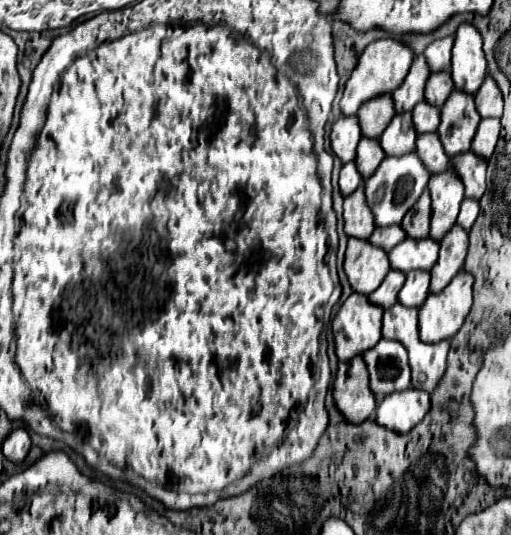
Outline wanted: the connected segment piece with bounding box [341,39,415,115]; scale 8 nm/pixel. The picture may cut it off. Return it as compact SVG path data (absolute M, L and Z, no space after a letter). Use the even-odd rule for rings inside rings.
M377 39L377 41L369 43L365 47L365 51L361 53L359 63L353 69L353 73L351 73L351 77L345 85L345 93L343 93L343 99L341 99L343 115L355 115L357 109L361 107L361 103L365 103L367 99L381 95L381 93L395 91L401 85L401 81L405 79L413 57L415 57L413 49L409 45L397 41L397 39Z

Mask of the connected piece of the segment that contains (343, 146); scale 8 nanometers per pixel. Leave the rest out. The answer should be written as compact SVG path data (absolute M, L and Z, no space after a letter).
M357 115L341 117L337 119L337 123L333 123L331 149L343 163L355 159L355 149L357 149L359 139L361 139L361 129L359 129Z

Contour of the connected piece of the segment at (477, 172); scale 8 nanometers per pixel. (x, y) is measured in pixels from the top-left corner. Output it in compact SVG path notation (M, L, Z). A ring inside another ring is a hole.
M473 151L459 153L459 157L453 159L453 169L461 177L465 185L465 197L481 199L485 191L485 169L487 169L487 159L475 155Z

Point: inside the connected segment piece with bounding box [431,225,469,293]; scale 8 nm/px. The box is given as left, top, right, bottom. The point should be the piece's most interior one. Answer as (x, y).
(454, 245)

